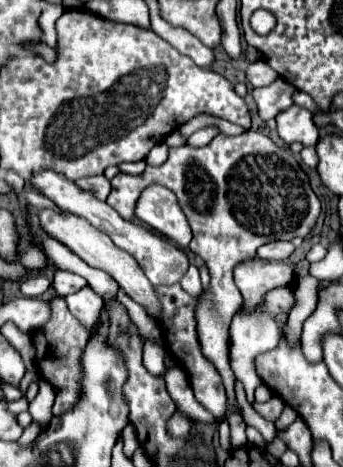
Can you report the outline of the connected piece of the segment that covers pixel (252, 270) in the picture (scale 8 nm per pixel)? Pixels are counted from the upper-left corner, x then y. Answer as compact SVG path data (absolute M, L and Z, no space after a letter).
M247 260L235 268L235 284L243 294L243 308L253 310L263 304L263 294L269 288L295 282L295 266L283 262Z

